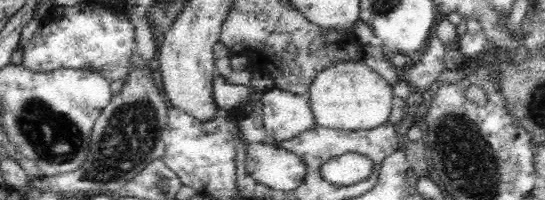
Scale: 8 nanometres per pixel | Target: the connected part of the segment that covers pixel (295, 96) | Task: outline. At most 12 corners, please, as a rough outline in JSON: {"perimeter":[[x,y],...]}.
{"perimeter":[[263,92],[263,124],[283,141],[315,125],[308,94]]}

